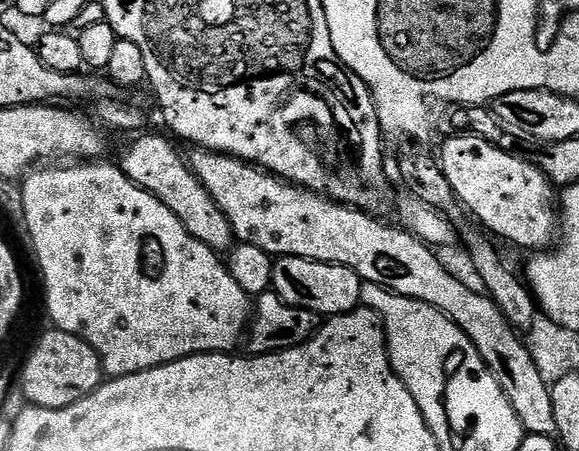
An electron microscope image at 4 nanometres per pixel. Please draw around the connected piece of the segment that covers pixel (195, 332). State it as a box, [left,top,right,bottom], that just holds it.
[23,160,254,379]

